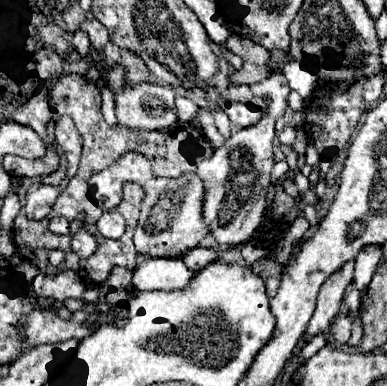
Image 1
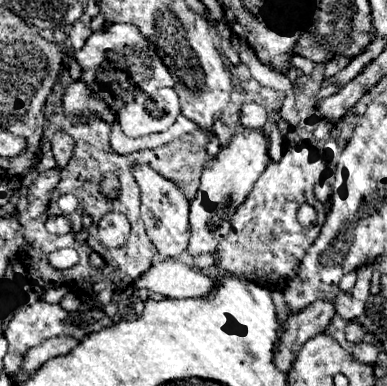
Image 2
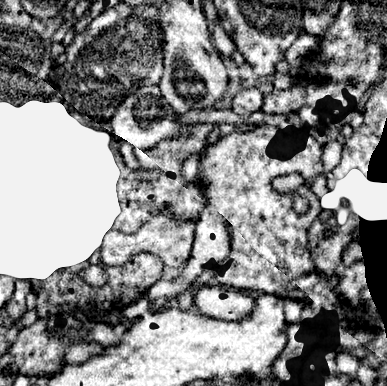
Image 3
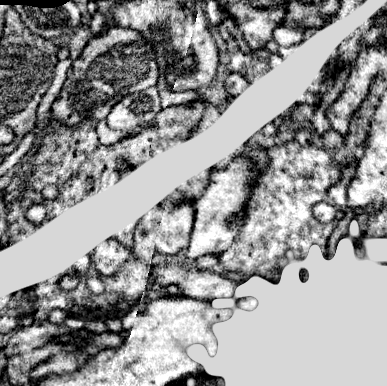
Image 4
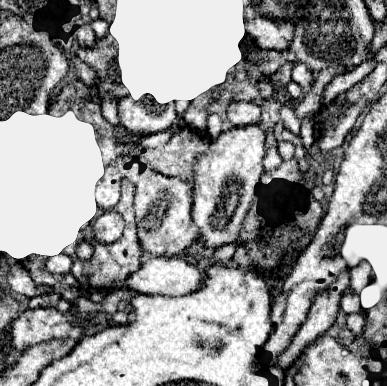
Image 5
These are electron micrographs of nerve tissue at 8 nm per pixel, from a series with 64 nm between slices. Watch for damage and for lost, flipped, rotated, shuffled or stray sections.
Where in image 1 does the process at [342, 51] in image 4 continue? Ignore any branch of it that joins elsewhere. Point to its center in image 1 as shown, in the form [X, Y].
[375, 1]

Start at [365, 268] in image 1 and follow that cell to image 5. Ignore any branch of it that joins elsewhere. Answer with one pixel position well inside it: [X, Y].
[361, 271]

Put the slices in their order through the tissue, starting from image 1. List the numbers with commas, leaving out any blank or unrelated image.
1, 5, 2, 4, 3

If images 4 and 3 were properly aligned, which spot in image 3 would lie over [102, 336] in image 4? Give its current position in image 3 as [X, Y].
[106, 328]

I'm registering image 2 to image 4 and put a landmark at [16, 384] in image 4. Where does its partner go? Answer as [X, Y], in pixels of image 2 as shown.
[15, 369]

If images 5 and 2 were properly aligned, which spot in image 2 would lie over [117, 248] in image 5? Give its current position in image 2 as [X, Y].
[126, 247]

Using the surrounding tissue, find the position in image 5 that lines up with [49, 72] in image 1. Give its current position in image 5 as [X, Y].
[50, 74]

